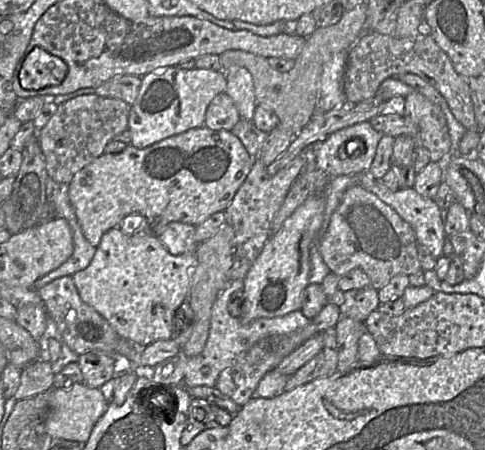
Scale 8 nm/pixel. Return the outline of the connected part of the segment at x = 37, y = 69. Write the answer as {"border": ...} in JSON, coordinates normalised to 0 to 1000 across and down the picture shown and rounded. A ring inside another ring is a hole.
{"border":[[[72,104],[43,136],[37,171],[54,200],[82,200],[128,184],[140,162],[138,142],[122,127]]]}

